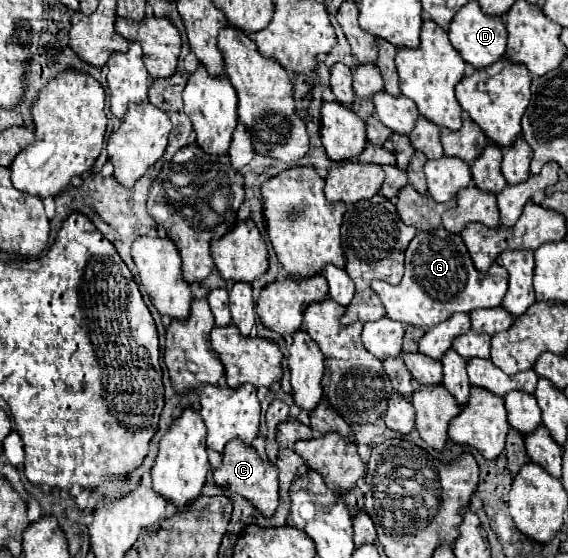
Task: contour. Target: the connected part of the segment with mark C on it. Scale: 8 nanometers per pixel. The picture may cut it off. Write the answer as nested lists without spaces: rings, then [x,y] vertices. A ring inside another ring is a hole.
[[[232,439],[222,453],[222,465],[218,469],[214,469],[214,481],[218,485],[226,485],[232,491],[240,493],[242,497],[250,499],[252,505],[264,513],[264,515],[272,515],[276,511],[278,505],[278,469],[270,459],[262,459],[254,447],[246,445],[240,439]]]

